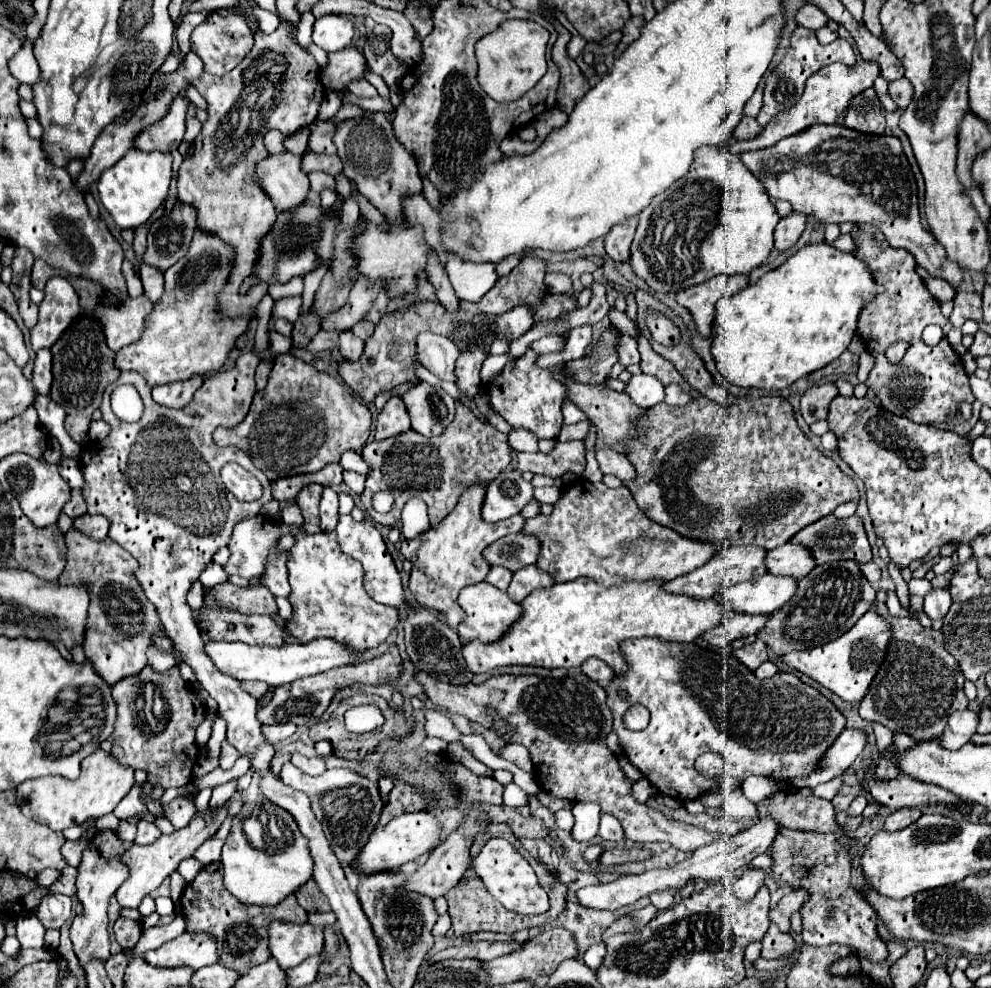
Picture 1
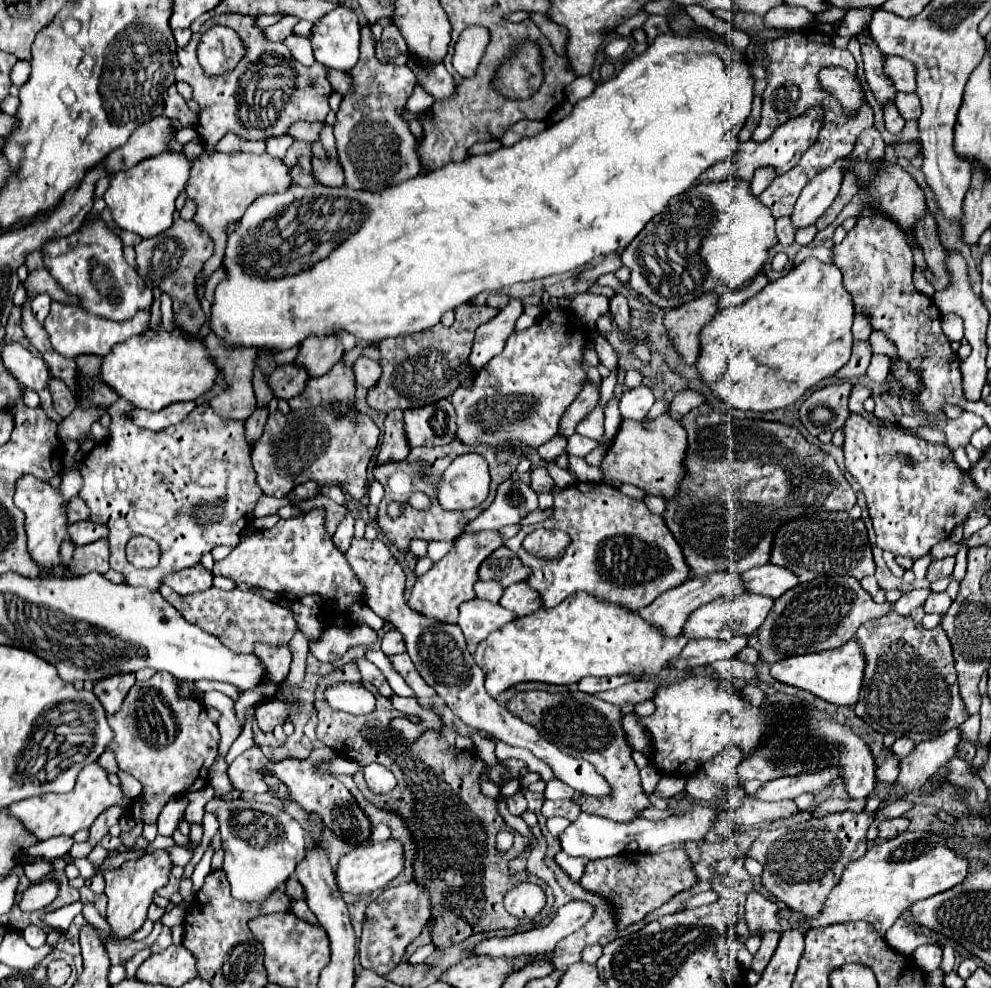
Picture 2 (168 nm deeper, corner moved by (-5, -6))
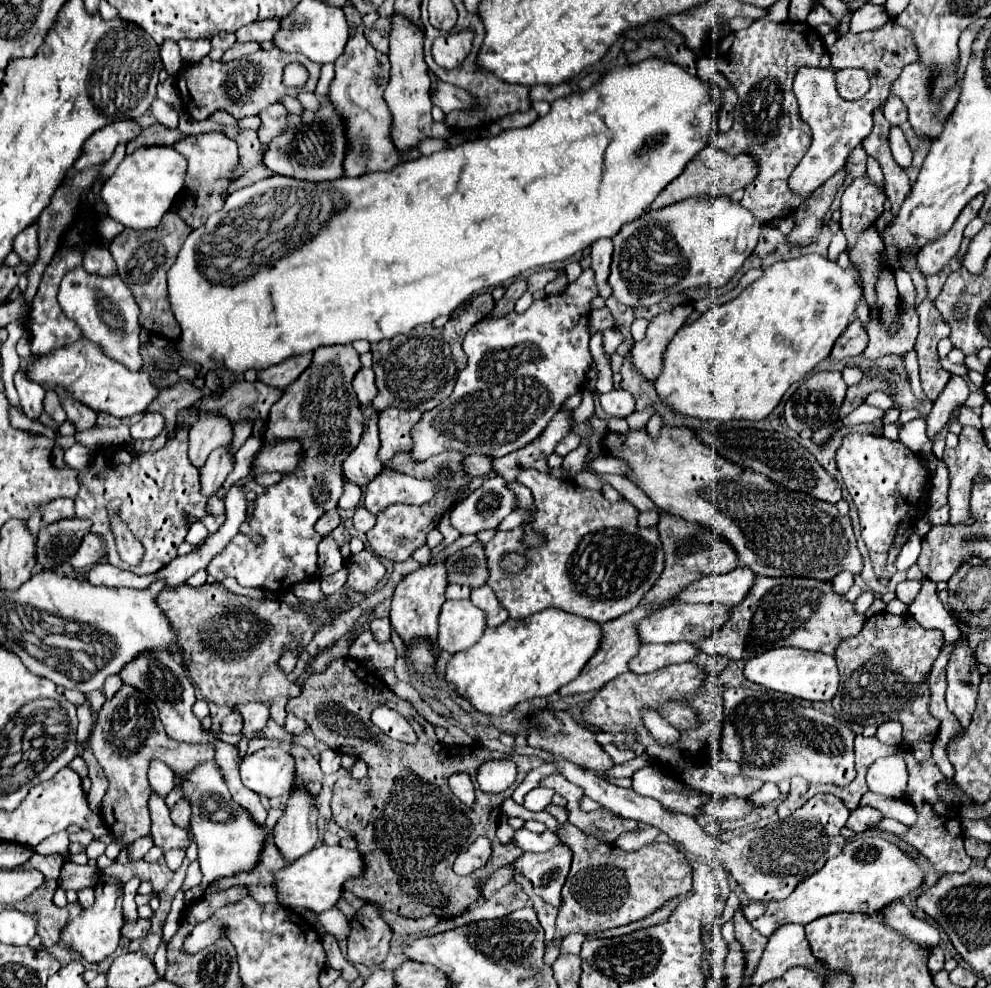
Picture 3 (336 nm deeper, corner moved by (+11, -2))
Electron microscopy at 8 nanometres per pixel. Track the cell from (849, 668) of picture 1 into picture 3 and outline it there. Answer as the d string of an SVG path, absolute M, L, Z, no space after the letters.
M794 647L770 649L766 653L760 653L748 659L744 667L744 677L748 677L748 681L758 683L766 689L782 691L782 693L788 693L806 701L830 701L836 695L838 681L840 681L838 667L832 655L794 649Z

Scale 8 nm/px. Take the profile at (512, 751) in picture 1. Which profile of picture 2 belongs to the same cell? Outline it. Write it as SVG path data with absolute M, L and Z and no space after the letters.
M554 779L546 785L546 799L564 799L564 801L573 801L576 797L581 795L579 791L575 791L571 787L566 787L562 781Z

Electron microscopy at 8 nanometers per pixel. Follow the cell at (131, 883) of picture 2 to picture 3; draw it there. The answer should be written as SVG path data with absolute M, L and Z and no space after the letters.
M100 873L98 883L94 885L94 897L96 897L94 905L84 909L82 915L78 915L76 919L68 921L64 929L66 945L70 945L76 953L80 953L88 963L98 963L116 951L120 941L120 929L124 925L124 913L122 913L124 893L122 893L122 881L118 877Z

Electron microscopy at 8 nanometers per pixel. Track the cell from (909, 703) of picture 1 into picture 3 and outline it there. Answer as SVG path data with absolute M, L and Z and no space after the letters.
M880 613L866 619L862 631L854 637L846 637L836 649L836 663L840 669L840 687L836 697L832 699L832 707L842 721L858 723L858 725L882 725L886 721L898 721L904 727L904 739L908 743L914 741L932 741L940 729L940 721L928 713L930 703L930 669L934 659L940 653L944 635L940 629L924 629L914 621L912 615L890 615Z

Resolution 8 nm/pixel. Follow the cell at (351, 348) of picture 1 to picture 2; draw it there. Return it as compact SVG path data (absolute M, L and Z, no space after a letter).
M358 359L354 363L354 373L356 373L356 383L362 385L364 389L372 389L376 385L376 381L380 379L382 375L382 369L378 363L374 363L372 359Z

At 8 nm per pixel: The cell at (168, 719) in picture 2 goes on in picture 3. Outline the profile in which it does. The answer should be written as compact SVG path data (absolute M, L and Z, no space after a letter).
M122 685L116 695L104 703L98 713L96 727L86 739L86 747L92 749L110 781L102 803L104 823L116 835L116 841L124 843L132 843L134 839L150 833L148 769L152 761L162 761L168 767L174 767L174 775L180 779L192 773L192 769L200 763L214 759L214 749L210 745L184 745L180 741L172 741L160 725L156 705L148 703L146 697L132 685Z

